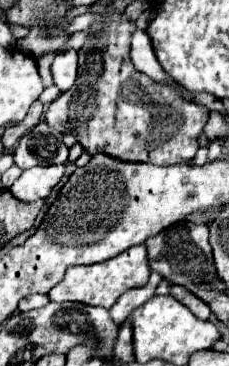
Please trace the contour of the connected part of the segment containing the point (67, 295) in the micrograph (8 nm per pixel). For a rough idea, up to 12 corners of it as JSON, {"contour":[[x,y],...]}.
{"contour":[[145,245],[67,269],[49,299],[111,309],[149,281]]}

